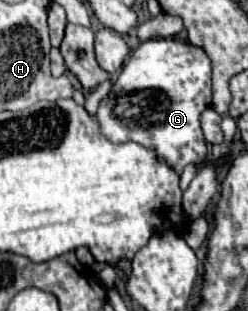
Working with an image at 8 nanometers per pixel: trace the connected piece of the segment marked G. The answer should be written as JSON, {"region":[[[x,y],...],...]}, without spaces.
{"region":[[[151,39],[141,43],[125,61],[111,93],[99,105],[97,121],[109,141],[135,141],[153,147],[161,161],[181,173],[185,165],[199,165],[207,155],[199,115],[209,105],[211,61],[205,51],[177,39]]]}

